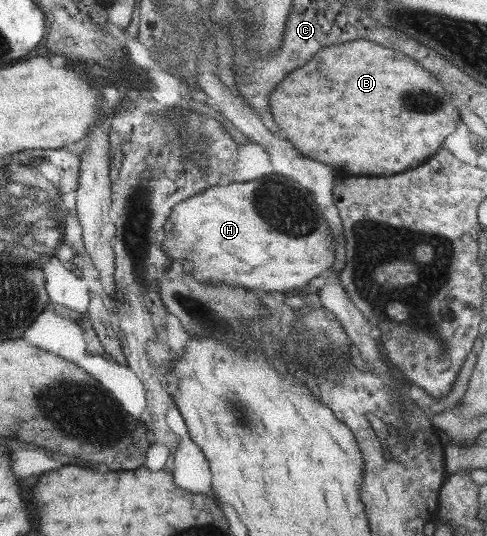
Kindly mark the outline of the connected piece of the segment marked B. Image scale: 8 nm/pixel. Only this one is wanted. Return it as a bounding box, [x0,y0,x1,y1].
[269,39,460,176]

